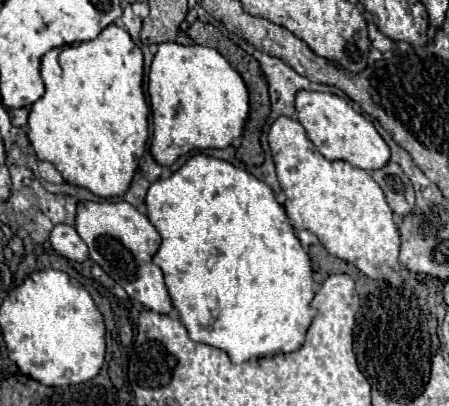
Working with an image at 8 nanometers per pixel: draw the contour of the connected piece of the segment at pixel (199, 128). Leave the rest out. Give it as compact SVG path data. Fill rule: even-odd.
M173 42L159 44L149 70L149 102L153 112L153 140L151 154L161 166L171 166L179 156L205 148L227 148L233 140L241 138L243 126L249 116L249 92L243 78L233 66L209 46L181 46Z

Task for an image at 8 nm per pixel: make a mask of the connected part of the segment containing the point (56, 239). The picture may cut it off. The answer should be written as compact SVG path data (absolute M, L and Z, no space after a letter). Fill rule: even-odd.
M57 224L51 232L51 248L75 262L89 260L89 248L87 244L77 236L77 230L69 224Z

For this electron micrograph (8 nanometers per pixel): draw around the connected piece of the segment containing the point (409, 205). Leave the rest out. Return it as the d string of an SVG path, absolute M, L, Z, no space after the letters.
M389 162L385 168L373 170L371 176L383 188L387 204L391 206L395 216L397 218L409 216L415 206L415 190L411 180L403 174L403 170L395 162Z

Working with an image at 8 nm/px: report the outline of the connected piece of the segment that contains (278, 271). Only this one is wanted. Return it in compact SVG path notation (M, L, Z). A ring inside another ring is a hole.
M195 154L175 174L171 174L169 178L161 178L161 180L151 184L147 198L145 198L145 206L147 206L147 216L149 216L151 224L157 228L157 232L161 234L161 240L163 240L161 248L157 250L157 254L153 258L153 262L163 270L169 296L171 296L173 306L179 312L181 322L187 328L191 340L203 342L203 344L209 344L213 348L223 350L233 364L243 364L251 358L269 356L269 354L289 354L289 352L295 352L303 346L305 334L307 334L307 330L309 330L309 326L311 326L311 322L317 314L317 310L311 306L313 296L315 296L313 268L311 268L311 260L309 260L307 252L303 250L299 238L295 236L295 230L293 230L293 226L291 226L291 222L285 214L285 208L275 200L273 190L265 182L257 180L253 174L249 174L241 168L235 168L233 164L229 164L225 160L217 160L217 158L211 158L211 156L205 156L205 154Z

